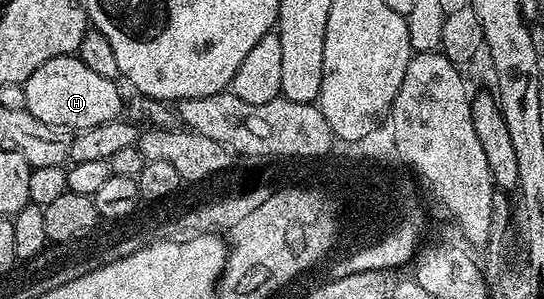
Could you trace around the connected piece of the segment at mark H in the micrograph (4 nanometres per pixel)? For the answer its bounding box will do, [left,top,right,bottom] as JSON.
[24,55,124,131]

